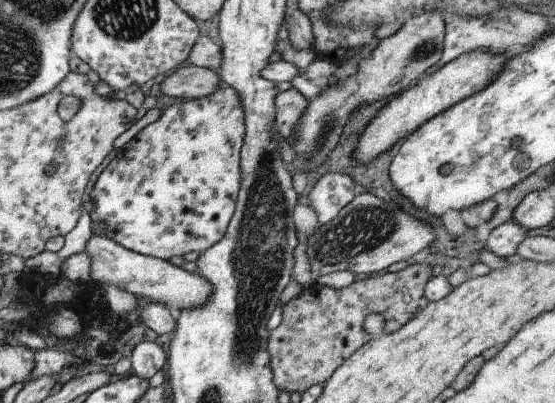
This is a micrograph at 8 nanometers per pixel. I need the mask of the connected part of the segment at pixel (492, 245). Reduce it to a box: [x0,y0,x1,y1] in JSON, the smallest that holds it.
[483,220,526,257]

